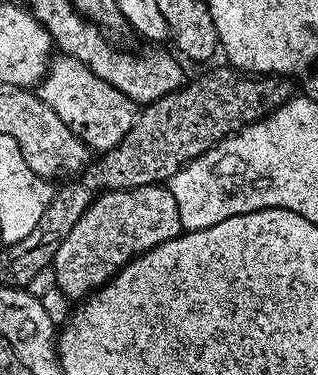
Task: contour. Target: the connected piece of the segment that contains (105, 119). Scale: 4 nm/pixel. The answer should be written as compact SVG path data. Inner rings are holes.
M57 57L36 91L41 100L52 110L56 110L64 124L96 154L107 152L112 146L118 145L134 125L134 118L138 113L133 100L110 83L104 82L98 75L92 74L82 62L70 57Z

